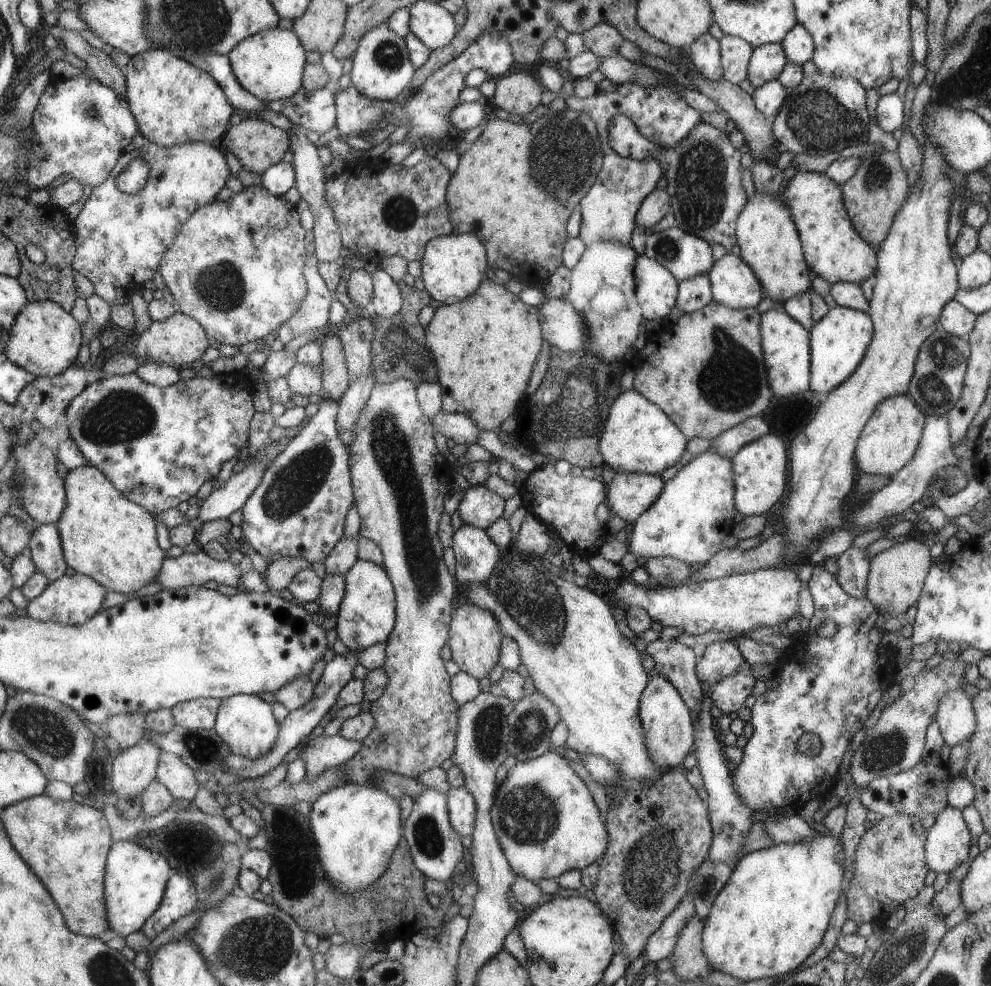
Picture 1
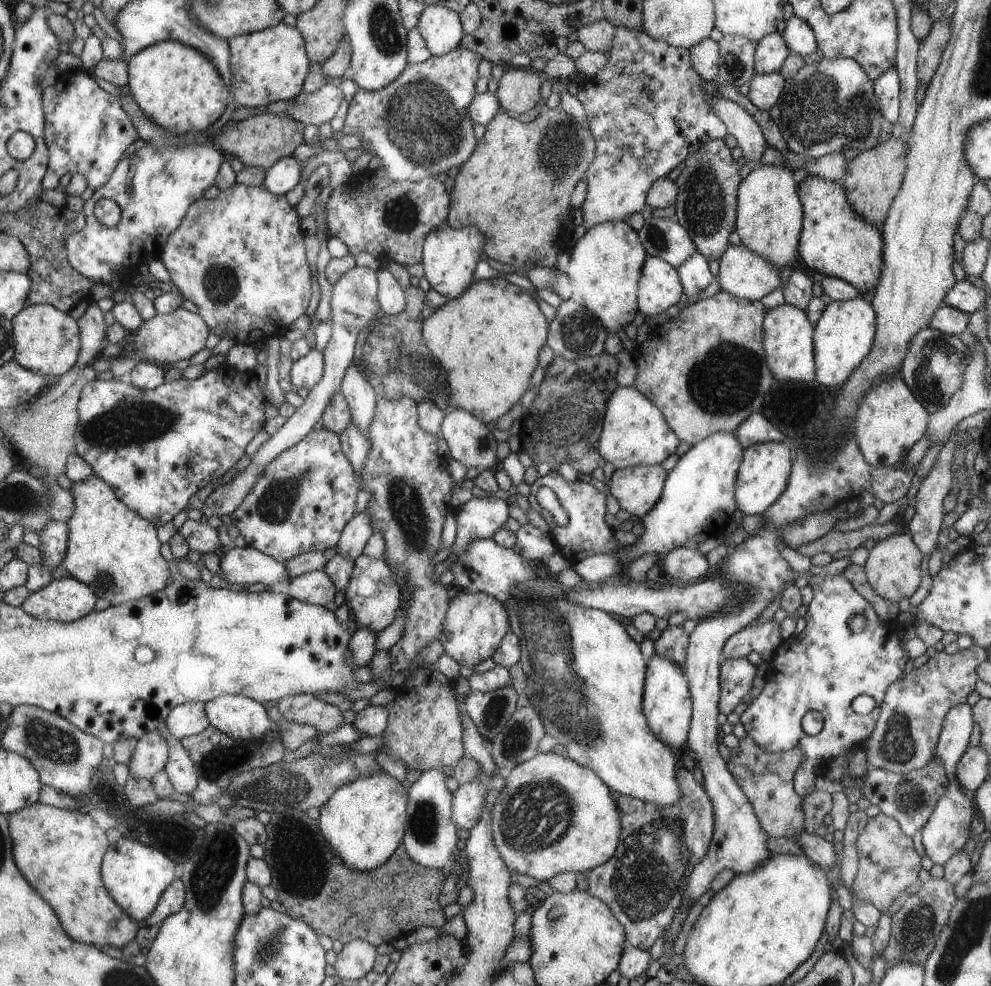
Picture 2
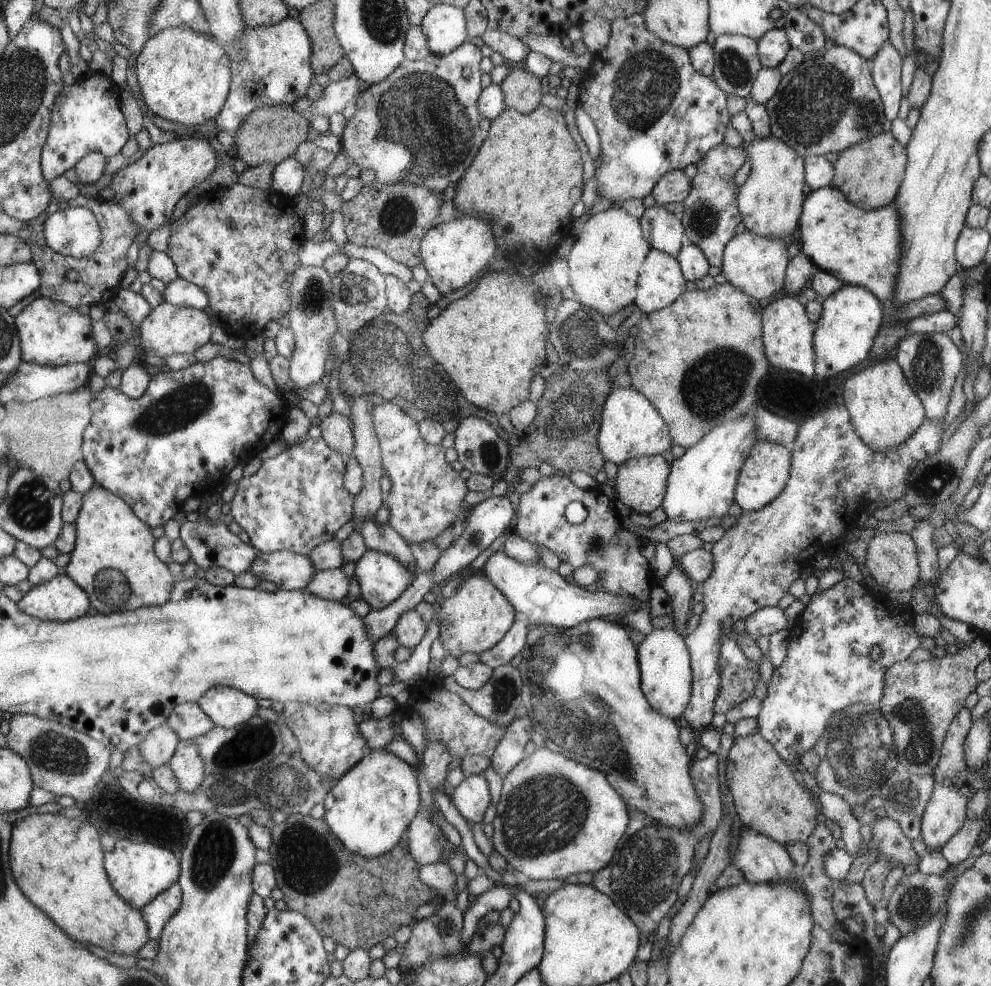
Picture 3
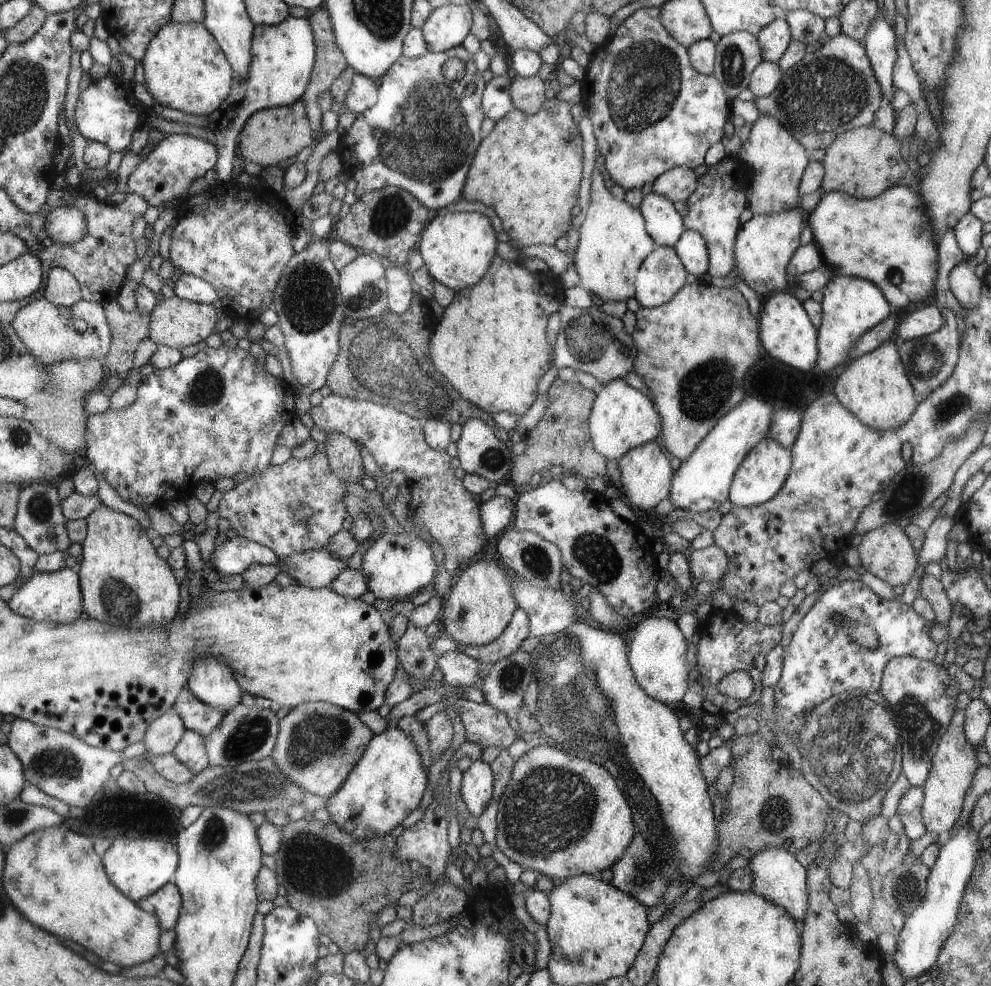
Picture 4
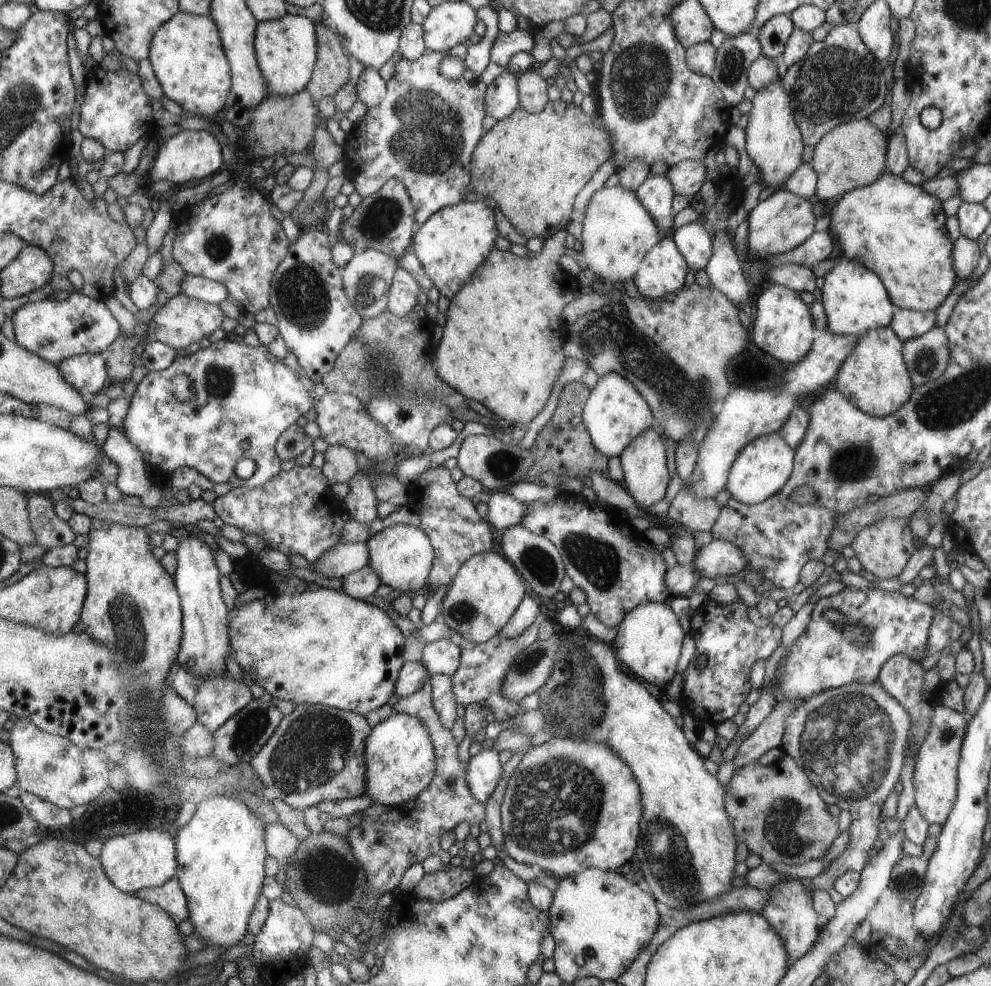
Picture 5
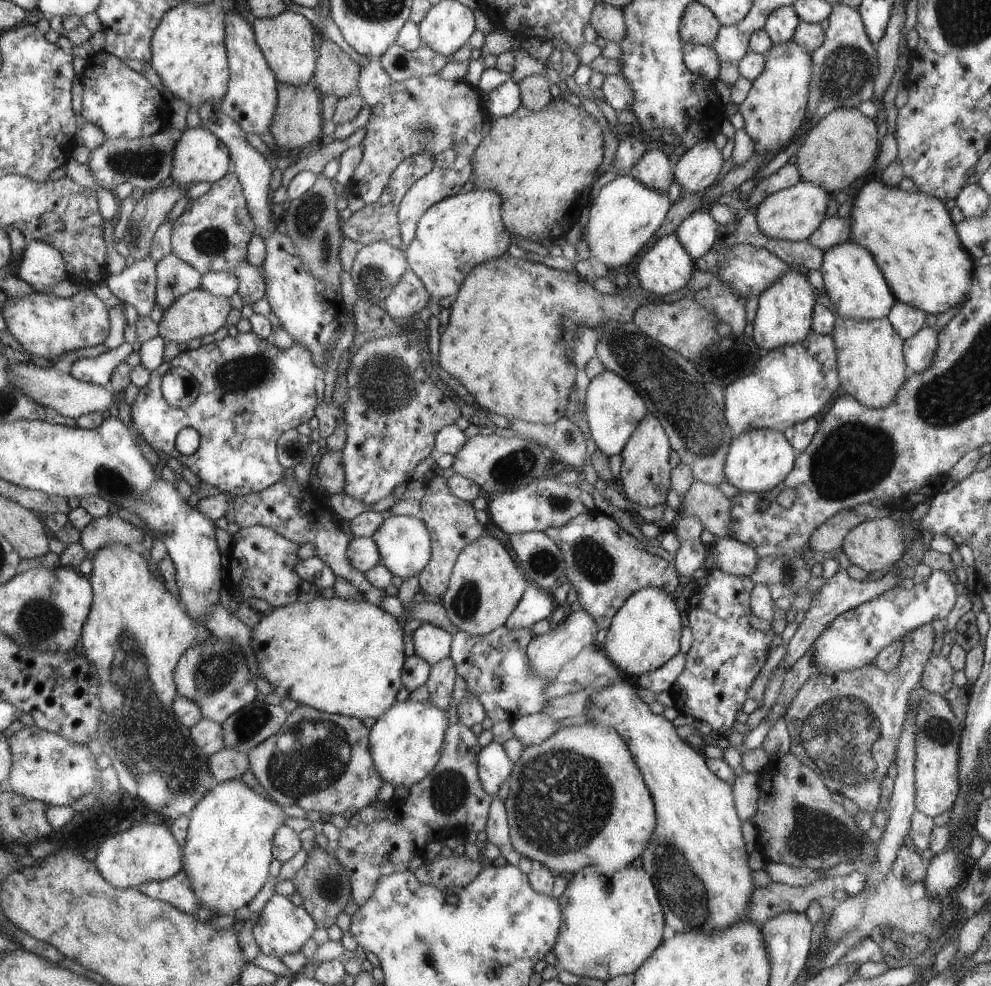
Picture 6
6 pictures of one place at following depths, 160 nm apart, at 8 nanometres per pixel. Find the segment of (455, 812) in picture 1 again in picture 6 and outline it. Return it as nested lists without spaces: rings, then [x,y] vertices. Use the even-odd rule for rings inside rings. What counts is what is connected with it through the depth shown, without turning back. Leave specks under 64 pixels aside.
[[[493,741],[479,752],[477,763],[479,784],[488,795],[495,796],[501,782],[508,778],[512,763],[505,756],[503,748]]]

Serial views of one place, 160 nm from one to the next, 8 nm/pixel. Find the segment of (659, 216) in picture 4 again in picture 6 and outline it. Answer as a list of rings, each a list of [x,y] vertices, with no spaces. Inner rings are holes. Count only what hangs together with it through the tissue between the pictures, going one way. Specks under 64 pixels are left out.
[[[659,145],[640,158],[640,161],[630,170],[630,176],[648,189],[666,192],[672,183],[673,171],[669,152]]]

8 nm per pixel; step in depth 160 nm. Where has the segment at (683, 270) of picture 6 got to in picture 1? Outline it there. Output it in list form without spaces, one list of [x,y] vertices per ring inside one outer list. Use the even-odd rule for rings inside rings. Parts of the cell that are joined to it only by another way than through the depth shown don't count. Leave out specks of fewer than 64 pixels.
[[[644,254],[634,260],[634,279],[643,320],[663,318],[675,304],[677,279],[662,264]]]

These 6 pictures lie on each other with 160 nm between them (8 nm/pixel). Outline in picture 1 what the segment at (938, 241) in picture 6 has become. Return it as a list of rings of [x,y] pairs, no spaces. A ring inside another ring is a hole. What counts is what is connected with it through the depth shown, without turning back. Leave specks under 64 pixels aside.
[[[798,171],[779,194],[782,203],[790,209],[791,220],[794,221],[799,240],[802,240],[803,256],[806,256],[807,266],[816,276],[820,276],[830,284],[845,282],[859,285],[877,270],[877,252],[859,236],[842,203],[841,186],[825,173]]]

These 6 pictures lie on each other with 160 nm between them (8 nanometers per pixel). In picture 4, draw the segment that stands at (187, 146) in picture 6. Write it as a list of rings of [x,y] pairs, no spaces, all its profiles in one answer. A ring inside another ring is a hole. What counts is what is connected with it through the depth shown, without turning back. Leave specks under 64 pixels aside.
[[[181,134],[164,137],[147,155],[147,158],[136,166],[127,181],[130,194],[143,197],[148,205],[159,209],[166,205],[176,204],[175,198],[179,198],[180,202],[185,200],[186,190],[191,182],[213,169],[215,160],[218,160],[218,150],[209,142]]]

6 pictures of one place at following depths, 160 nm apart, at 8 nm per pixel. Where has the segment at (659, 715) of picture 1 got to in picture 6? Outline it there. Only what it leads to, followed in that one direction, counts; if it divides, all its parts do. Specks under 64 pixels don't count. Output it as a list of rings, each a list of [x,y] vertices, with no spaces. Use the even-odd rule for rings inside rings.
[[[643,587],[632,593],[615,614],[600,644],[608,659],[625,675],[641,676],[665,664],[679,650],[681,616],[663,589]]]

